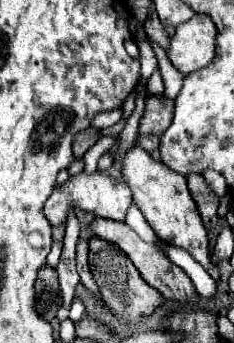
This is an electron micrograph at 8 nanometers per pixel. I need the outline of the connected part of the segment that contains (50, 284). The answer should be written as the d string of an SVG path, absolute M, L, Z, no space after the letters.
M42 266L36 280L36 294L38 294L38 300L36 300L38 312L42 314L42 318L46 320L56 318L56 312L62 306L62 294L58 286L58 274L54 268Z

